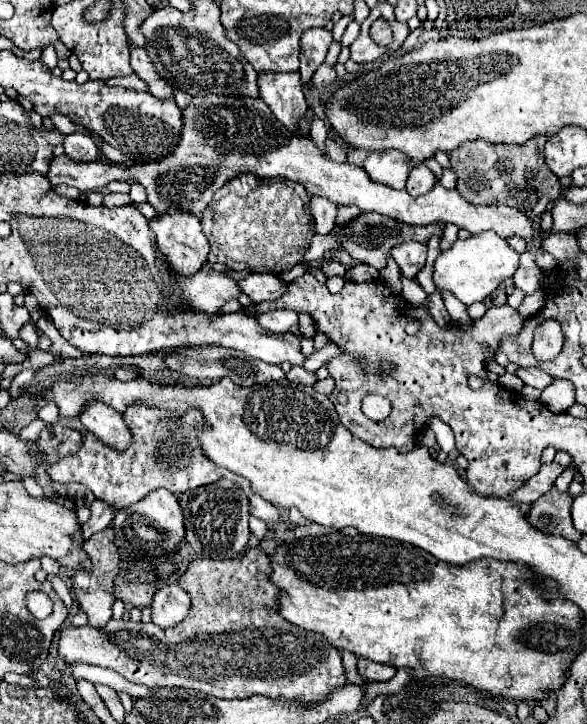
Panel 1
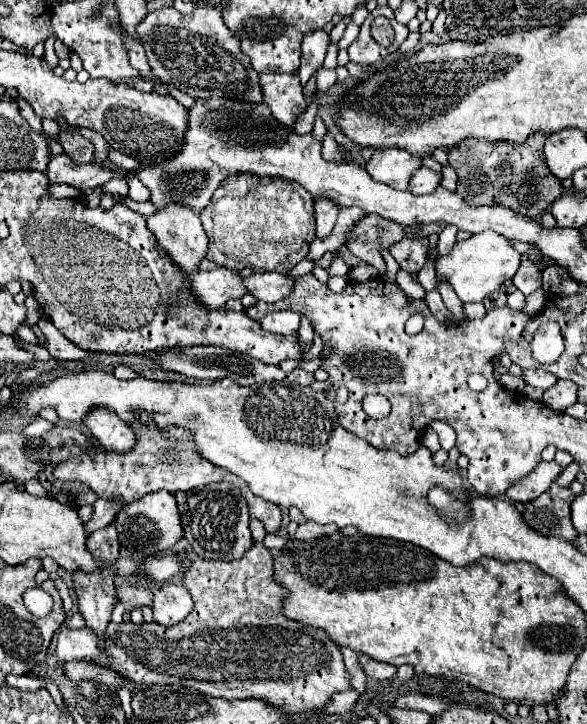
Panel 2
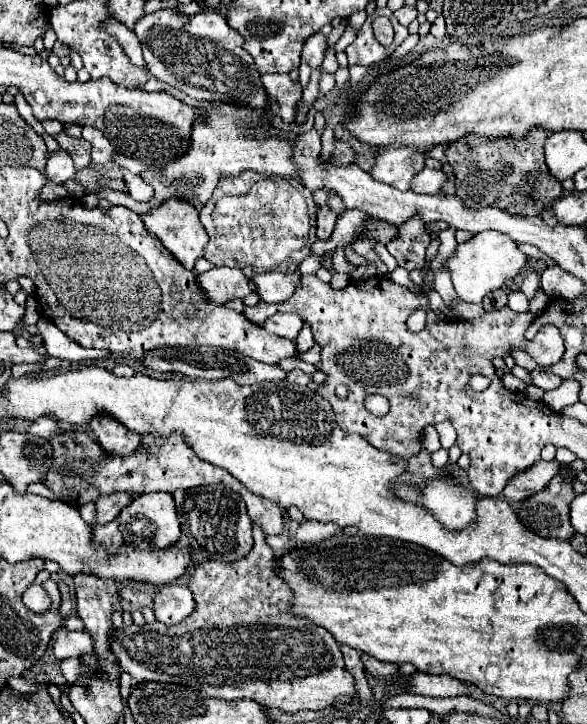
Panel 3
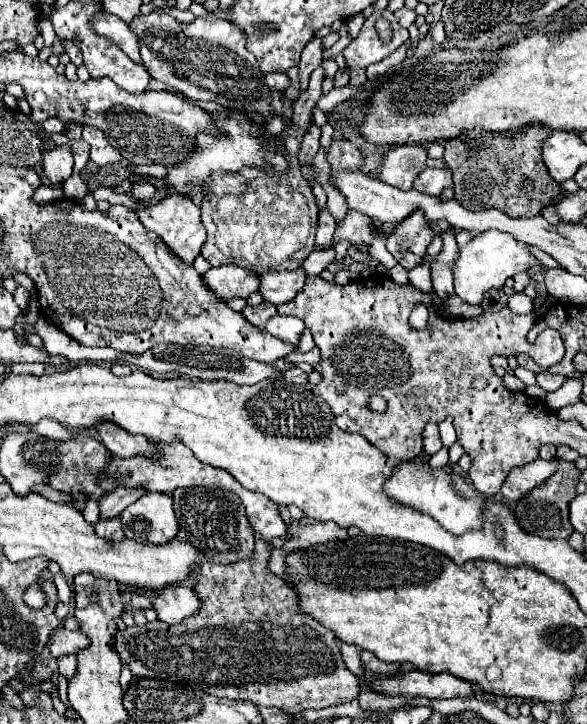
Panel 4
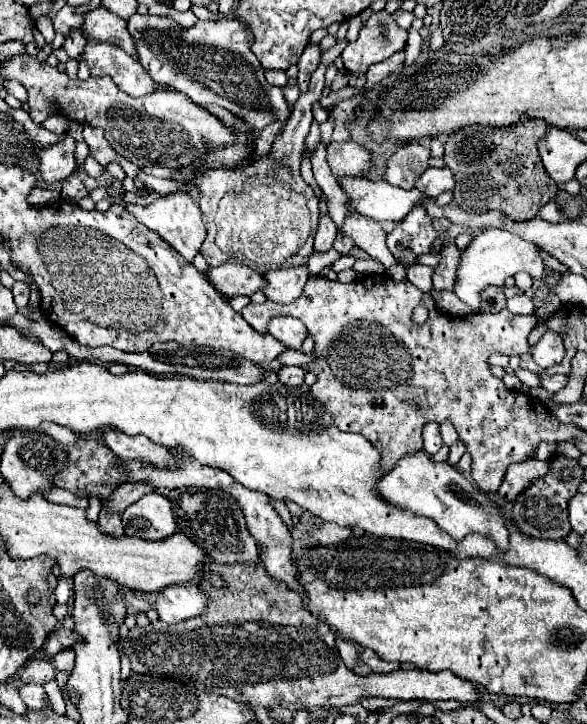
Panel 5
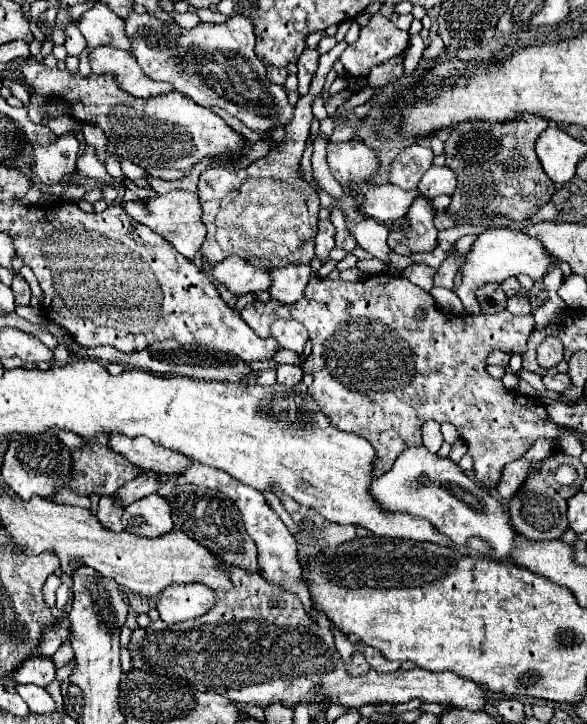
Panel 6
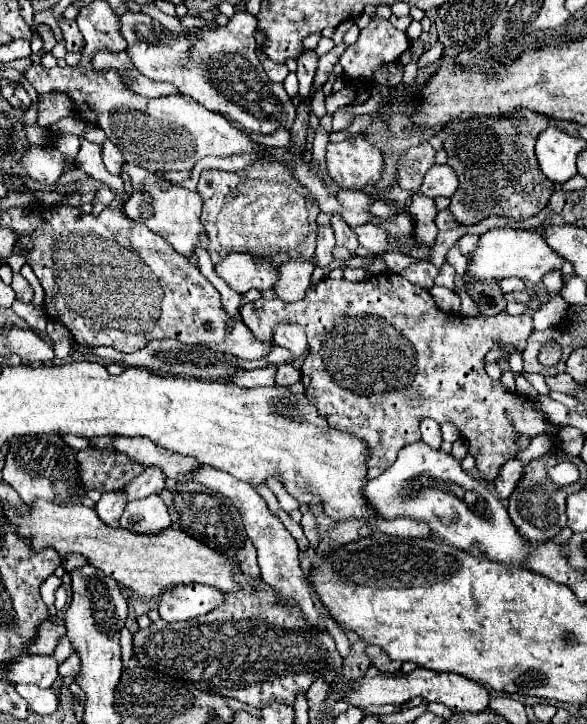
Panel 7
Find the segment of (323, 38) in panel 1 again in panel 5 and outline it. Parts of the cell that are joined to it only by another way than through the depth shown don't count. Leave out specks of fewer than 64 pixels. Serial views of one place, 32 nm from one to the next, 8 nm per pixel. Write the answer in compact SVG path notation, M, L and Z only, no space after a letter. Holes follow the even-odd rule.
M308 44L300 56L300 62L298 62L298 84L300 84L300 90L308 90L308 80L310 80L310 74L318 68L320 64L320 44Z

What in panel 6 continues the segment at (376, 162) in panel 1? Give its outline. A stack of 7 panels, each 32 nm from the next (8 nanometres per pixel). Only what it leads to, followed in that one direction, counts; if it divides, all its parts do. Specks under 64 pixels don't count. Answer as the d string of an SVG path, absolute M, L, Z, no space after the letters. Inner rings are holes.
M412 144L392 160L390 184L396 184L404 190L414 190L420 182L420 176L432 166L432 150L422 144Z

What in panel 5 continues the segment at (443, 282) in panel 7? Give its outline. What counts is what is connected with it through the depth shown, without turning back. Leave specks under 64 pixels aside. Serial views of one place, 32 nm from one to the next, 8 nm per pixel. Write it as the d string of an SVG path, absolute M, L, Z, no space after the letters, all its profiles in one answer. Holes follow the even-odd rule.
M448 240L440 252L440 262L434 266L432 282L436 290L454 290L454 276L460 260L460 250L456 248L454 240Z

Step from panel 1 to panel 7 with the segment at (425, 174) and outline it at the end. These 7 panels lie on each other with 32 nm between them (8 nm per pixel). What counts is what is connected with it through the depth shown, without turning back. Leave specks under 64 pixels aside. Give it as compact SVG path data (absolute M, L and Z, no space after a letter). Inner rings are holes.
M434 164L426 176L424 176L424 182L420 186L420 192L428 198L436 198L436 196L452 196L458 188L458 178L454 174L454 170L444 164L444 166L438 166Z

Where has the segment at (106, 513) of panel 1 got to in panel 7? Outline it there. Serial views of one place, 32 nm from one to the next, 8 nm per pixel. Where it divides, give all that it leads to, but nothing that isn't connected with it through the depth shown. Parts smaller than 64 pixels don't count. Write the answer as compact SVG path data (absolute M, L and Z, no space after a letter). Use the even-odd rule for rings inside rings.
M148 468L148 470L144 470L144 474L134 478L132 482L128 482L122 488L122 492L126 494L128 502L132 502L132 500L146 498L150 494L158 494L166 486L164 482L166 482L166 476L160 472L160 468Z

